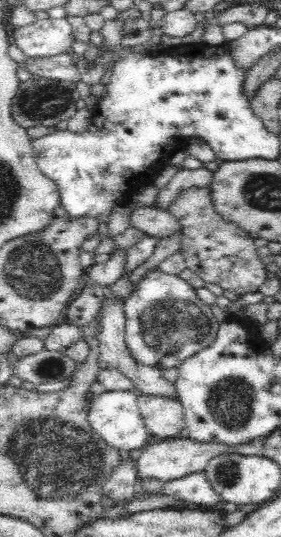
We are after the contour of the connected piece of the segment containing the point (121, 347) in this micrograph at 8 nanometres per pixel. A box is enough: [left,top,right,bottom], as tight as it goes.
[95,288,179,401]

